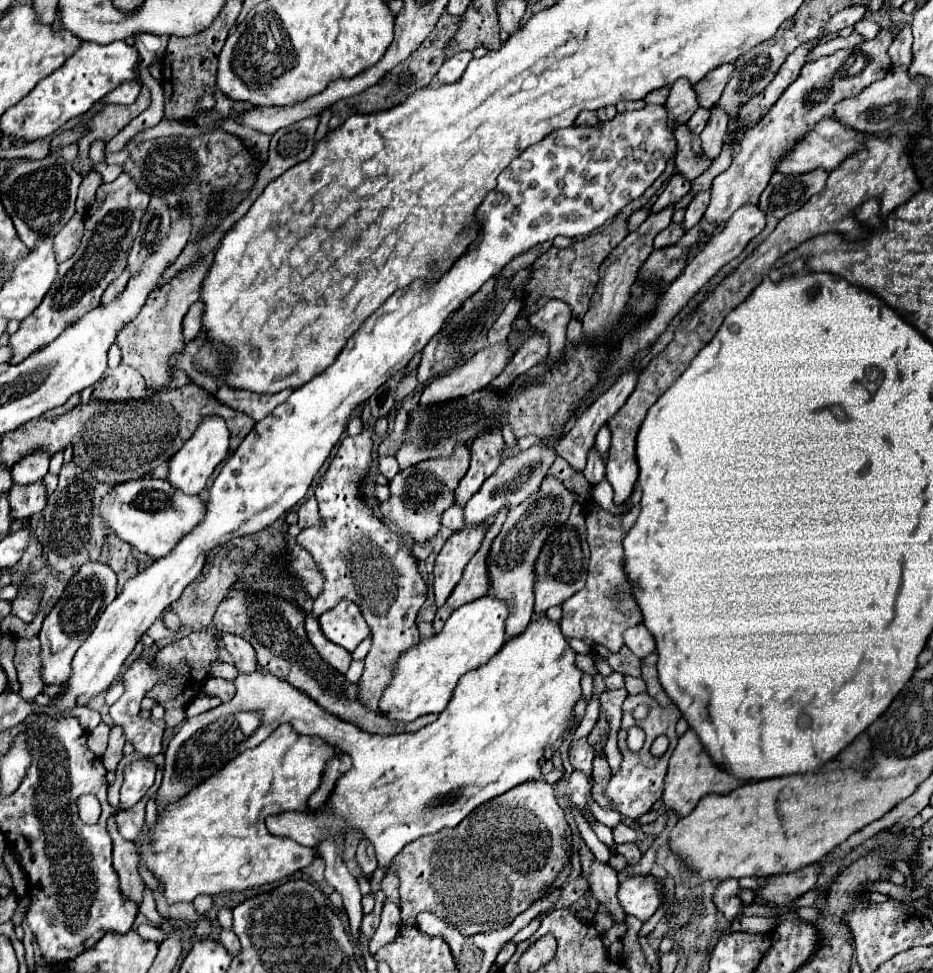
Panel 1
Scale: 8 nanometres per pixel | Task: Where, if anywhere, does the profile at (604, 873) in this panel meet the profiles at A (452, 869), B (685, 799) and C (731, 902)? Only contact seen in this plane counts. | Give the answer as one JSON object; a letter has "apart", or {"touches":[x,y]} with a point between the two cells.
{"A":{"touches":[573,843]},"B":"apart","C":"apart"}

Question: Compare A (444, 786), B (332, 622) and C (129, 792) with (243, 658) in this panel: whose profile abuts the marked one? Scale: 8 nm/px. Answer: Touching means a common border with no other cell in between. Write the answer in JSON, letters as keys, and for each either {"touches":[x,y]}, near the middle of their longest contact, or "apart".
{"A":{"touches":[250,672]},"B":"apart","C":"apart"}

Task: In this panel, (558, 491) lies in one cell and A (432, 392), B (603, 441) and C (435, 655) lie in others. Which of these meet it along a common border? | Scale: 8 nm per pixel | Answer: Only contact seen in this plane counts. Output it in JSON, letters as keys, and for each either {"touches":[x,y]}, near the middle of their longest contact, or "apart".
{"A":"apart","B":"apart","C":{"touches":[509,610]}}

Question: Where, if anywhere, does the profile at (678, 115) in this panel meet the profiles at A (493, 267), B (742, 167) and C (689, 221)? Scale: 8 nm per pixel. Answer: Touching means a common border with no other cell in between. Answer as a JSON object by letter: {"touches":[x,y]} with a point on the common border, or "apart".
{"A":{"touches":[667,116]},"B":"apart","C":"apart"}

